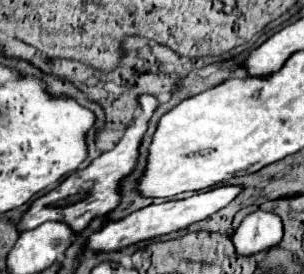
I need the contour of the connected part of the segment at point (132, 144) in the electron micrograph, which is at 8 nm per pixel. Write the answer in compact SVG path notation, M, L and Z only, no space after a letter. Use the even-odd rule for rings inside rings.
M141 94L137 100L139 100L139 106L141 106L141 114L133 120L131 126L127 126L121 140L109 152L103 152L101 156L97 156L87 168L75 170L57 188L39 196L37 200L33 200L29 210L23 212L21 220L17 222L17 232L33 230L33 228L37 228L37 226L41 226L43 222L49 222L49 220L51 222L65 222L75 232L73 234L73 242L75 242L77 236L89 226L89 222L93 218L105 216L109 210L113 210L119 204L119 192L117 192L119 180L123 176L127 176L129 172L133 172L135 162L137 162L137 148L139 148L141 136L145 134L147 122L149 122L153 110L159 104L159 100L155 96L149 96L149 94Z

